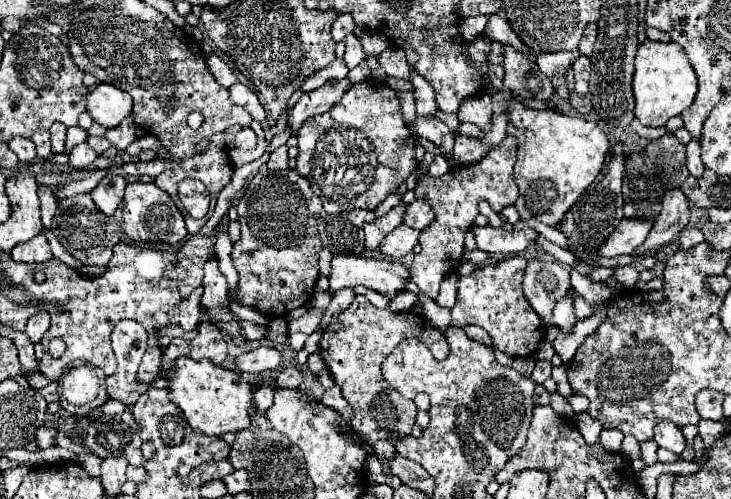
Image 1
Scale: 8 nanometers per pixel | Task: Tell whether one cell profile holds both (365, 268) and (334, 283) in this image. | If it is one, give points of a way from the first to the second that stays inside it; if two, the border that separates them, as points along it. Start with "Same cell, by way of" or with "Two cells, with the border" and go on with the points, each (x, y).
Same cell, by way of (349, 279)

